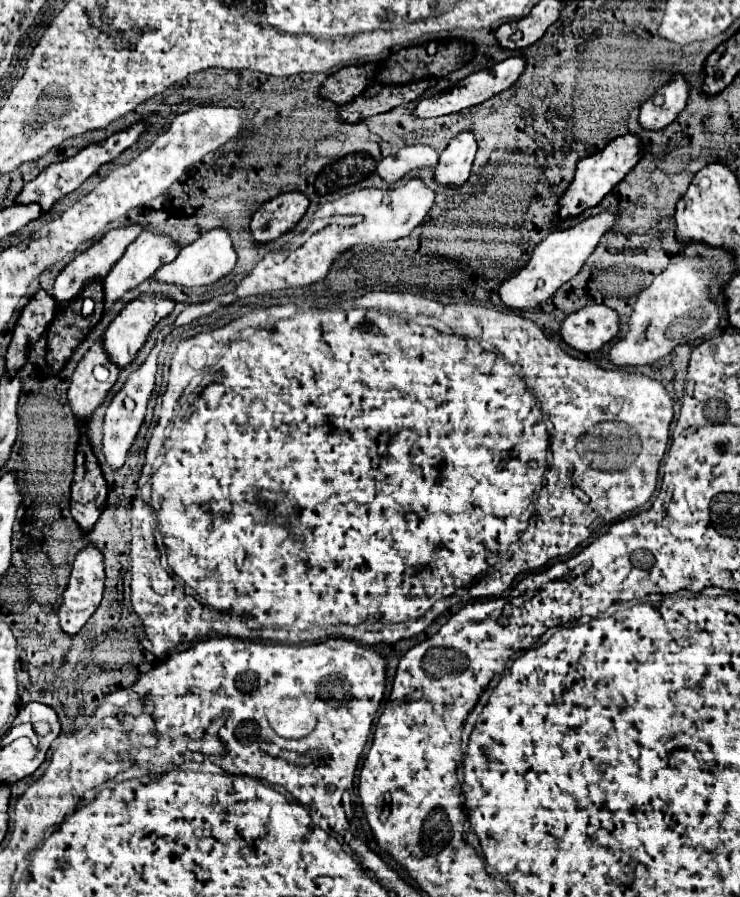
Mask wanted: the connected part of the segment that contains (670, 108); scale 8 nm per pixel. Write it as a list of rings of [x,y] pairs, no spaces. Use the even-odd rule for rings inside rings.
[[[675,74],[665,88],[659,88],[655,96],[641,106],[639,112],[641,126],[649,130],[661,130],[667,124],[671,124],[677,118],[677,114],[685,108],[689,88],[691,88],[689,78]]]

